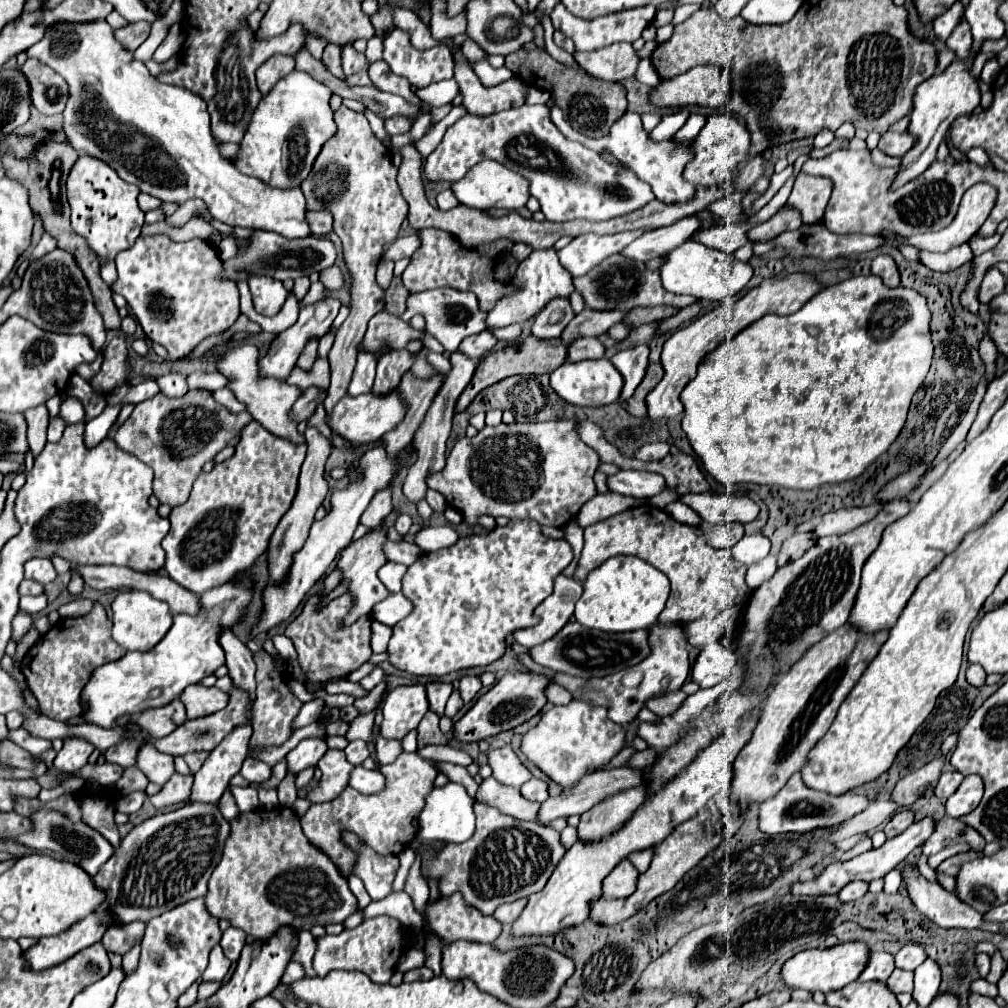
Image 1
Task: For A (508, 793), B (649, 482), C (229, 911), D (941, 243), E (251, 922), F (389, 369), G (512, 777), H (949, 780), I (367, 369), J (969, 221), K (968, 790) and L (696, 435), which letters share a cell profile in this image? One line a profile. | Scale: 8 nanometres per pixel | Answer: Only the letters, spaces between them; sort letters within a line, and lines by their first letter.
A
B
C E
D J
F
G
H
I
K
L

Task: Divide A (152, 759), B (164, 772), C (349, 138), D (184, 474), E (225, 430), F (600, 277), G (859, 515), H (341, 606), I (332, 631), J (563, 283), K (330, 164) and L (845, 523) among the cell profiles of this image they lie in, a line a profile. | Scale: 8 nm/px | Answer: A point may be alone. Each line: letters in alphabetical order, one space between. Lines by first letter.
A B
C K
D E
F
G L
H I
J

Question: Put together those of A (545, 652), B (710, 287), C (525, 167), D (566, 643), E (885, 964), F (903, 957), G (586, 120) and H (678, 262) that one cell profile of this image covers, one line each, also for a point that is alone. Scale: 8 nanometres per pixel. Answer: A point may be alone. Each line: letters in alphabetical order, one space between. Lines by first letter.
A D
B H
C
E
F
G

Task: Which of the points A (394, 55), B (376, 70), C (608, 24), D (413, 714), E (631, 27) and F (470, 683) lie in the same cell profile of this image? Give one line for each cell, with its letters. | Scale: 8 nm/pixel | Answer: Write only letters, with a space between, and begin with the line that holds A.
A
B
C E
D
F

